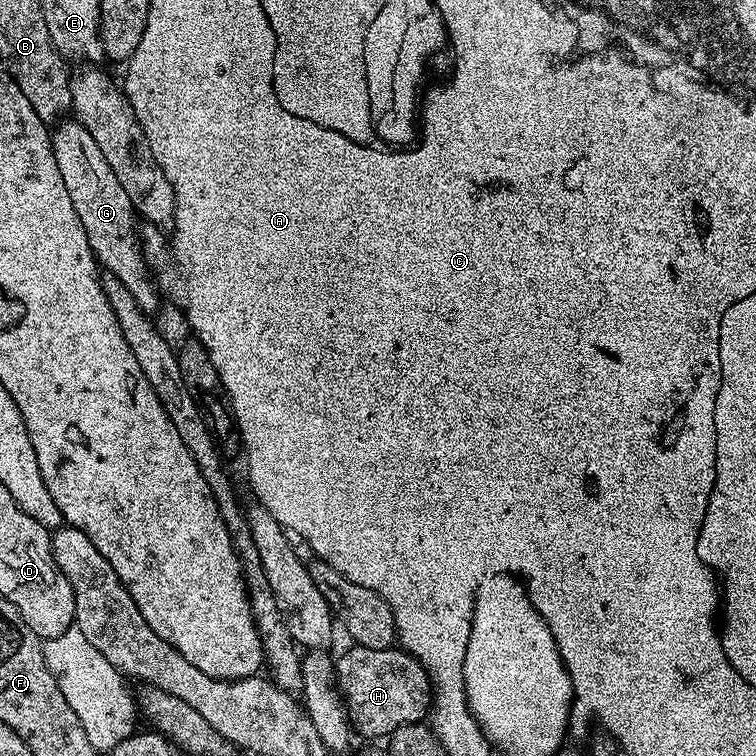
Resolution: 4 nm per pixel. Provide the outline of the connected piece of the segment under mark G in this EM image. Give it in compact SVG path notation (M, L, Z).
M75 118L61 119L51 129L50 139L54 162L58 162L58 174L62 174L66 190L70 190L70 202L74 202L74 210L78 210L78 219L82 222L82 230L86 230L90 250L96 255L103 271L116 276L118 282L122 282L122 286L130 290L143 312L155 313L158 288L153 277L152 280L148 277L148 264L144 261L144 252L140 249L139 242L136 241L136 209L130 198L126 198L122 182L114 178L114 170L110 170L106 158L102 158L98 142L90 138L90 130L86 130L86 126L82 126Z

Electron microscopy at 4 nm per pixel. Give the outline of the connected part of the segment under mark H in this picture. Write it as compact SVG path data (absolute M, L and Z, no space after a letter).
M361 644L348 646L348 649L334 660L334 679L336 687L348 711L348 720L357 733L364 736L387 738L398 726L421 723L429 715L432 706L432 683L428 671L410 653L399 646L386 650L370 650Z

